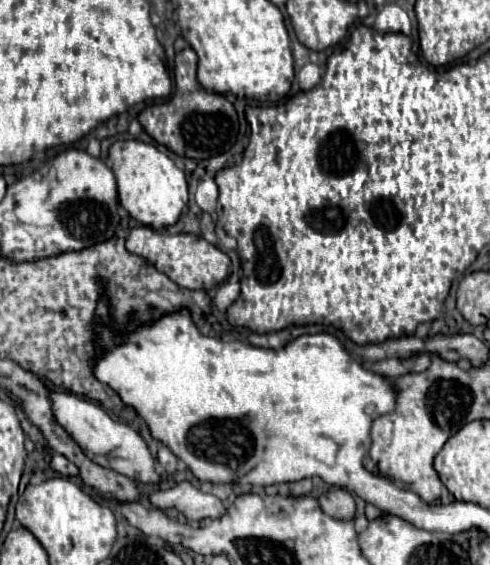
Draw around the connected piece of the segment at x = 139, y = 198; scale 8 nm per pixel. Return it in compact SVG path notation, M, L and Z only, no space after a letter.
M137 139L115 141L109 149L107 165L115 173L119 203L129 211L133 219L153 229L171 227L177 223L189 199L187 181L183 171L177 169L175 163L165 153L161 153L155 145Z

